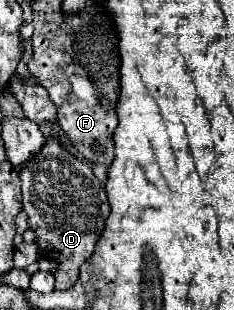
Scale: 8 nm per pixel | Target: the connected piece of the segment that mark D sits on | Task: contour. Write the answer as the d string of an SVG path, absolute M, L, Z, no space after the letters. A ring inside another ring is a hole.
M47 137L41 151L21 167L23 211L29 215L29 227L35 231L35 247L43 257L57 263L51 271L55 289L67 291L79 277L79 267L93 255L99 235L109 217L109 201L101 181L93 175L87 161L71 155L59 137Z

